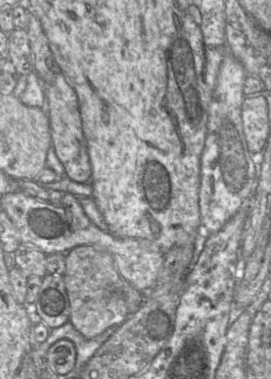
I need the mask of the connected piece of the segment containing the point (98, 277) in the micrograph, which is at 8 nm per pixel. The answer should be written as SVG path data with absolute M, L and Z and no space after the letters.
M78 246L65 254L63 275L70 303L69 322L86 339L92 339L111 326L120 326L129 316L125 302L126 280L118 272L111 254L93 246Z

